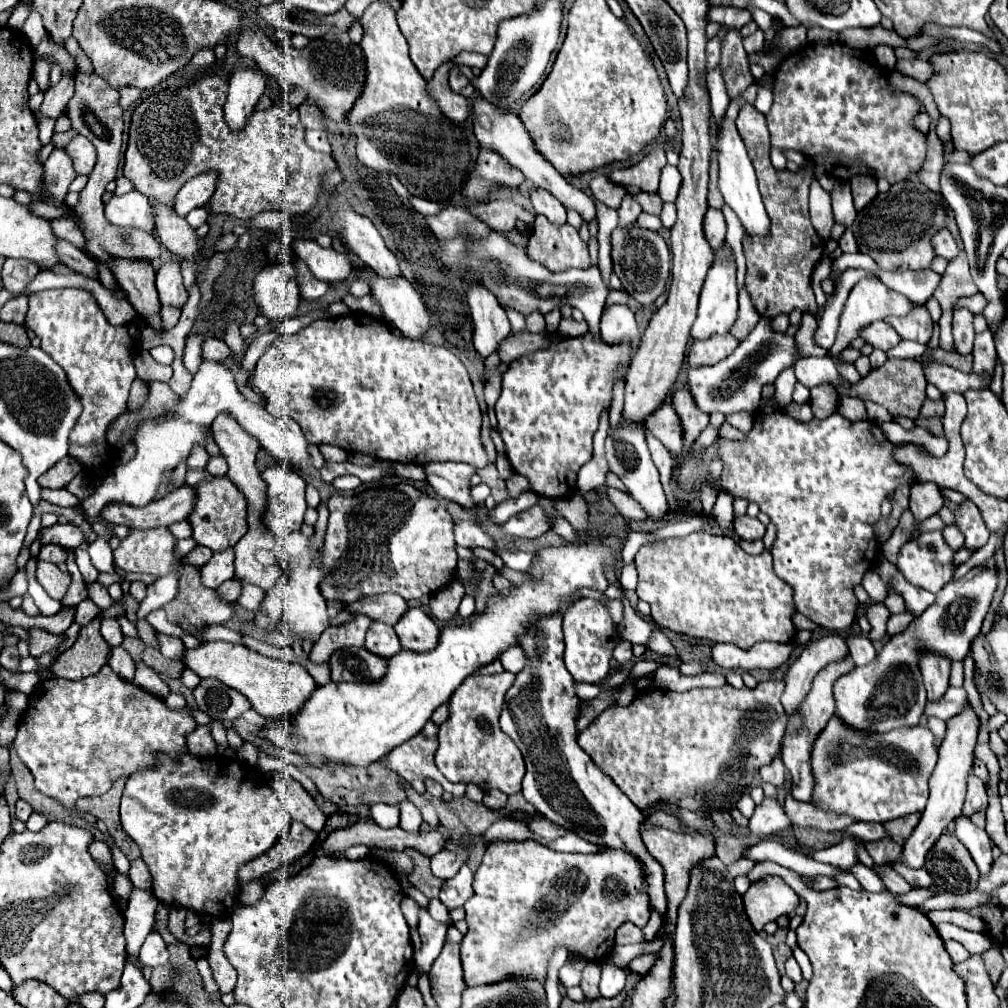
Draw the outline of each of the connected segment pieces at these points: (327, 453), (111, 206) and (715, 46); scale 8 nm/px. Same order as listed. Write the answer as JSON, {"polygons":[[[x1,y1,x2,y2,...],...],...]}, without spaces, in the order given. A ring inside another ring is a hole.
{"polygons":[[[319,445,319,451,321,455,325,457,325,461,347,461,347,453,341,449,341,447,335,447,335,445]],[[135,189,127,195,113,195,111,201,105,205,105,217,119,227,153,231,153,215,147,197]],[[715,37,707,43,707,71,713,71,721,59,721,41]]]}

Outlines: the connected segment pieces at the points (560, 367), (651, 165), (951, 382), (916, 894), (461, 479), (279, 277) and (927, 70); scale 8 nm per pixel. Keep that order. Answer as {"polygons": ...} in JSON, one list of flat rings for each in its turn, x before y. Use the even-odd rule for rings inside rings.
{"polygons":[[[585,333,581,337,553,337,549,347,543,349,543,351,535,351,535,353,527,353,527,355,521,355,519,359,511,361,509,363,509,369,503,373,501,377,501,395,495,403,495,415,497,415,497,429,501,433,501,439,505,443,505,451,507,451,507,459,513,467,515,473,523,475,529,479,529,487,533,493,541,495,541,497,547,497,547,499,563,499,563,497,569,497,573,493,577,493,577,471,581,469,583,463,587,463,591,459,591,451,593,451,593,433,597,431,599,427,599,417,603,411,609,411,611,403,613,403,613,381,619,373,619,367,627,367,629,365,629,353,631,353,631,347,627,347,627,343,615,343,615,345,609,345,609,343,603,343,601,341,601,335,591,335,591,333]],[[655,149,643,161,639,161,637,165,627,167,627,169,611,171,609,179,613,183,617,183,617,185,623,185,623,187,639,187,641,191,657,193,659,175,661,175,661,169,665,165,667,165,665,151,663,149]],[[931,361,929,365,923,365,923,375,927,379,927,383,935,385,941,393,965,393,967,389,987,389,989,381,975,375,975,373,961,373,949,365]],[[917,888,909,891,906,894,897,896,897,901,910,905,910,906,920,906,924,901,936,895,935,890,929,891,926,888]],[[427,463,423,465,427,483,439,493,439,497,459,503,467,511,475,511,477,503,471,499,471,475,475,467,467,463]],[[291,263,269,265,255,277,255,301,259,311,269,317,273,323,283,321,285,317,297,311,299,283,295,267],[287,311,287,313,285,313]],[[903,59,903,61,897,61,897,65,899,65,899,71,903,75,909,75,909,77,919,79,919,81,925,81,925,79,929,79,933,75,933,67,925,59,913,59,913,61]]]}

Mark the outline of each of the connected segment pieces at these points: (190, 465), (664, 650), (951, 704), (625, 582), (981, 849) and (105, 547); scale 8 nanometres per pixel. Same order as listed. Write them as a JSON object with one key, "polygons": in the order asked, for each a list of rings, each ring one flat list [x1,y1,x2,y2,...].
{"polygons":[[[199,447,193,451,191,459,187,461,187,469,205,469,207,467,207,461,209,461,209,453,207,451,201,451]],[[655,631,645,647,651,649,653,653,659,653,659,655,675,655,675,647,663,631]],[[949,687,947,693,943,695,943,699,939,699,939,703,927,703,927,711,923,711,923,721,929,717,937,717,937,719,951,719,957,713,961,713,961,709,967,705,967,693,963,687,955,689]],[[629,563,621,569,621,577,619,577,621,585,625,590,635,590,638,583,638,573,635,563]],[[959,815,957,817,957,827,955,827,955,835,959,837,959,841,967,847,967,851,971,853,975,865,979,867,981,875,987,875,991,871,991,863,993,863,993,855,991,855,991,839,989,835,975,827,967,817]],[[93,525,93,531,95,531,97,539,93,543,89,543,89,549,87,549,91,555,91,561,97,571,111,573,113,571,113,553,109,547,109,539,113,537,113,531,107,529,105,525]]]}

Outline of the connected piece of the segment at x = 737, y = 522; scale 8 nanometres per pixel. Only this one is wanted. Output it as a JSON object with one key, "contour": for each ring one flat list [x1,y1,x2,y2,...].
{"contour":[[735,515,733,517,733,531,741,537,741,539,761,539,765,535,765,527,761,525,759,519,745,515]]}

